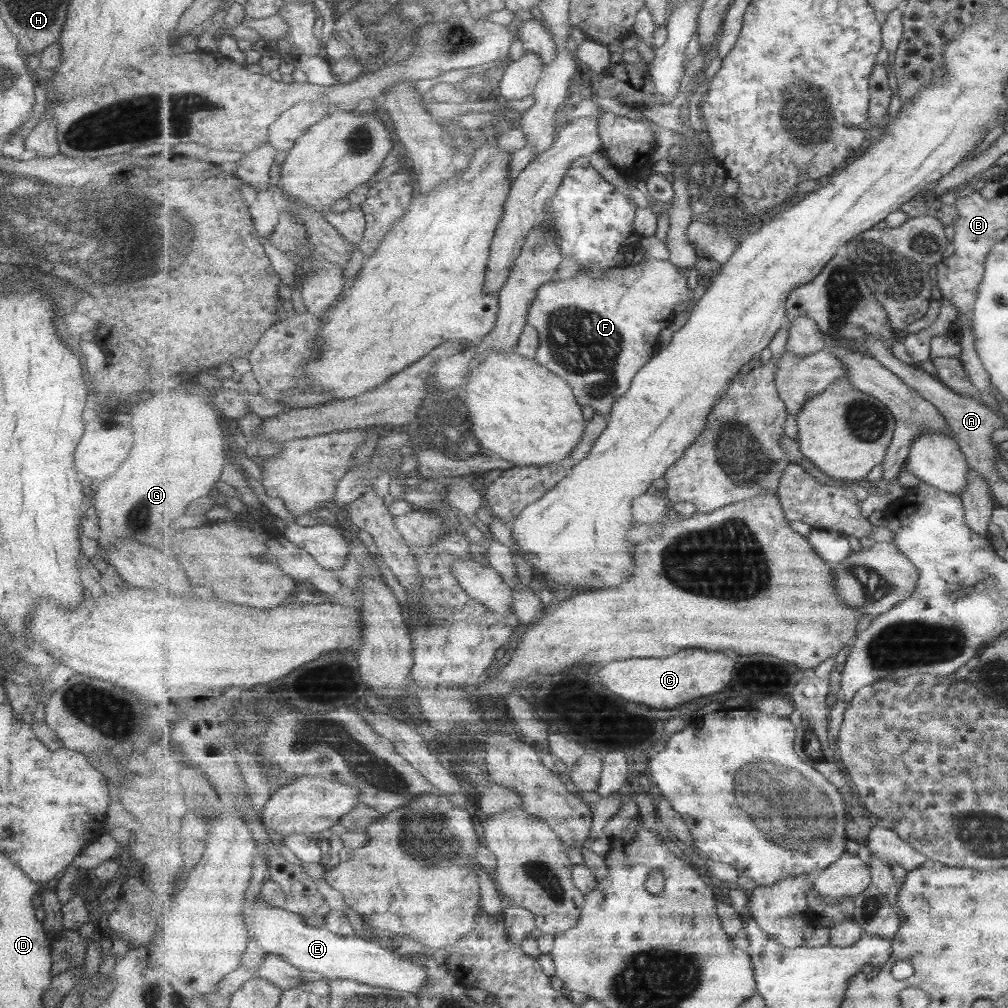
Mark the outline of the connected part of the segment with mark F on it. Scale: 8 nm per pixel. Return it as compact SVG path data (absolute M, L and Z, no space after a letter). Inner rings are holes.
M647 256L647 261L642 264L637 263L621 268L612 268L608 270L602 278L594 278L594 276L578 273L577 276L565 280L555 279L549 283L542 284L537 295L538 299L535 301L535 304L531 306L531 312L528 316L528 324L538 330L540 338L540 347L536 354L536 360L539 364L546 366L551 372L554 372L557 376L564 378L570 383L580 405L589 405L595 410L595 413L606 416L608 419L610 418L615 402L632 388L635 375L637 375L641 368L651 361L659 351L659 334L661 334L663 328L669 328L669 326L673 324L673 320L675 320L676 316L675 306L693 299L693 291L689 289L689 284L687 284L687 272L682 272L682 268L678 268L678 265L673 264L670 259L668 261L657 260L649 256Z

